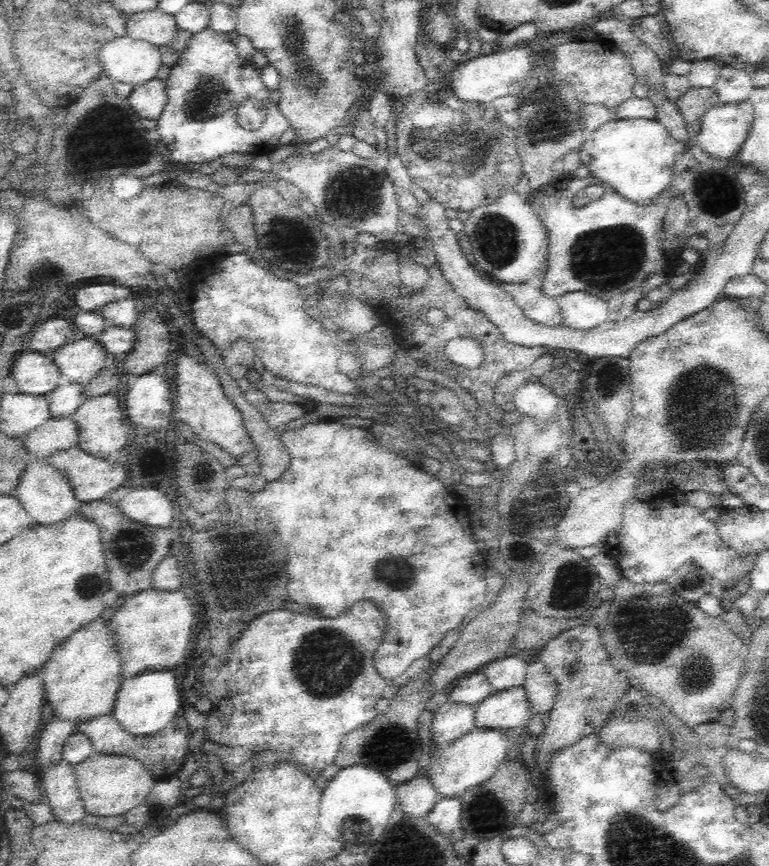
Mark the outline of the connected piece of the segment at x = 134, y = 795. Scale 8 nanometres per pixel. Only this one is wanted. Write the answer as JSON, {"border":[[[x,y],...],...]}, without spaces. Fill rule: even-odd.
{"border":[[[92,753],[87,760],[73,767],[80,798],[85,811],[96,816],[120,816],[136,808],[150,794],[154,775],[137,758],[115,754]]]}

